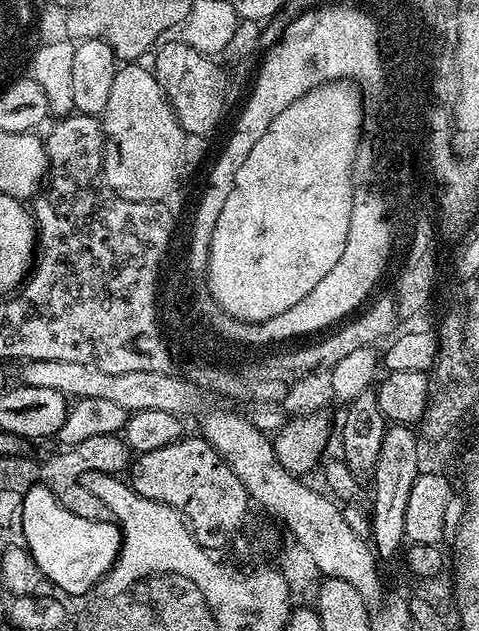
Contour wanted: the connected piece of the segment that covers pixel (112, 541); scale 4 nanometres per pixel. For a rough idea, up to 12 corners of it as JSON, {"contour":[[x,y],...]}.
{"contour":[[44,484],[19,526],[44,578],[88,594],[122,547],[115,522],[67,511]]}

